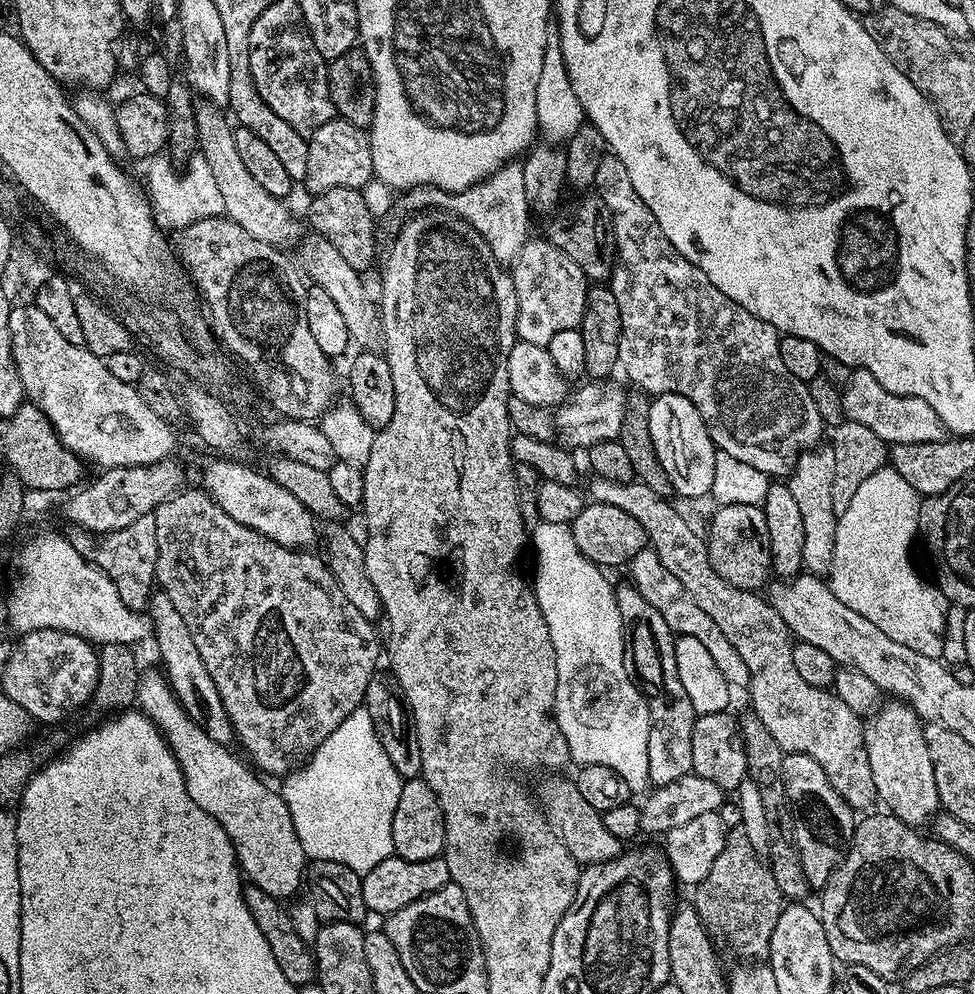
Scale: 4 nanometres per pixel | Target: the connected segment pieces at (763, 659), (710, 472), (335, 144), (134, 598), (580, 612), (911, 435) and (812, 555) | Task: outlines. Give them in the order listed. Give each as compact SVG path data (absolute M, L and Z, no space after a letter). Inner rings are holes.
M602 477L590 480L587 495L595 503L618 506L618 510L626 510L626 514L630 514L630 518L634 518L638 522L638 526L642 526L642 530L646 530L649 545L658 554L662 566L666 566L666 570L670 570L670 574L674 574L683 595L689 596L702 610L706 610L706 614L710 614L710 618L714 618L718 630L722 630L722 634L726 634L726 638L730 638L730 646L734 646L734 650L738 650L738 654L742 656L742 662L746 662L748 671L746 695L752 699L751 711L760 719L762 726L766 726L766 730L770 730L774 742L778 742L778 746L785 754L797 752L814 758L814 762L818 762L818 766L822 766L826 778L830 778L830 786L834 786L834 790L838 790L838 794L842 794L844 801L854 810L868 808L872 803L875 805L878 797L874 786L874 774L870 774L870 758L866 754L865 721L856 716L854 710L850 710L850 706L846 706L846 702L842 702L842 698L838 698L835 692L827 688L809 686L798 675L798 670L794 670L794 654L792 653L794 637L788 631L786 622L782 622L782 618L778 618L778 610L774 610L774 606L768 603L763 595L747 588L736 588L716 573L710 562L705 537L701 533L699 536L688 525L687 518L671 504L673 502L671 499L654 494L654 490L650 490L650 486L639 482L623 484L622 482L607 481Z
M667 392L651 401L648 418L654 454L658 454L658 462L662 462L662 470L666 470L670 478L673 493L677 497L689 496L692 500L699 496L707 497L714 486L714 458L718 449L694 402L690 402L690 398L682 398L682 394L677 392Z
M339 118L326 122L308 140L310 162L306 166L306 178L303 187L309 188L309 193L325 192L335 188L367 189L368 183L373 183L372 143L368 140L368 132L356 128L350 122Z
M155 515L138 518L138 522L130 522L130 526L122 526L122 530L113 532L86 532L76 526L67 533L68 541L94 566L98 566L118 586L118 594L122 594L122 602L135 612L147 609L150 597L156 584L156 567L158 566L158 530Z
M542 522L530 532L530 548L536 551L536 580L534 579L534 591L536 593L536 601L542 610L542 618L546 618L546 626L550 630L550 642L554 642L554 650L556 651L556 669L558 670L558 686L556 687L556 706L554 715L558 726L562 730L562 734L566 738L566 746L568 747L568 755L576 764L583 766L593 764L594 766L608 766L621 779L627 782L632 790L638 788L647 789L648 782L648 747L650 746L650 714L648 707L644 701L644 695L640 693L636 686L635 680L632 678L631 672L628 670L626 663L626 637L624 635L624 627L622 626L622 614L618 614L618 602L614 591L613 581L608 581L603 576L601 565L590 562L590 558L586 558L586 554L582 554L582 550L578 550L578 542L574 542L571 527L558 522Z
M857 367L853 371L850 382L844 384L840 397L844 419L862 422L862 426L874 430L874 434L878 434L878 438L882 438L889 446L902 442L938 442L945 439L945 426L938 414L934 414L934 406L930 406L930 402L920 396L890 394L882 382L878 382L878 378L874 378L874 374L865 368Z
M820 446L815 450L803 452L793 466L792 475L787 477L786 483L802 513L804 568L812 574L827 573L834 554L834 534L838 519L830 494L834 486L834 454L831 447Z

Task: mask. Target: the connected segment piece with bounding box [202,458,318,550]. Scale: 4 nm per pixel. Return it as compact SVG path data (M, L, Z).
M214 458L204 468L203 491L212 497L213 502L222 506L234 522L250 526L258 534L270 538L287 548L308 550L318 540L318 524L310 510L290 494L278 482L274 482L267 471L251 468L248 464L239 464L236 458Z

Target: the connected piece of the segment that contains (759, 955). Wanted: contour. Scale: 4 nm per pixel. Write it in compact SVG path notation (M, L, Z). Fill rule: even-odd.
M741 827L733 828L725 835L722 854L718 854L714 866L710 866L710 874L706 874L701 884L695 885L694 892L694 907L700 913L704 927L713 937L721 936L738 955L748 959L745 961L760 962L767 957L770 950L770 934L774 934L774 925L778 922L780 910L786 900L778 890L778 882L774 882L774 874L750 844Z

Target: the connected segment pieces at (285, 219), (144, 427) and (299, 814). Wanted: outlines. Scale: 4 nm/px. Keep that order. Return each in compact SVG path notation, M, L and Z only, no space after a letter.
M200 106L196 109L198 152L206 158L210 171L214 173L214 183L222 193L224 215L229 220L238 222L238 226L242 226L246 234L254 234L258 242L285 246L284 244L294 243L296 239L299 241L300 224L292 217L291 210L284 205L287 203L279 196L266 194L266 190L262 190L262 186L258 186L258 181L246 171L246 166L238 155L238 142L234 142L234 128L229 117L216 109L219 107L206 107L210 108Z
M35 303L15 305L10 318L10 342L16 369L22 378L24 395L31 403L37 404L46 414L48 421L59 434L61 442L81 460L89 465L97 464L97 469L125 468L126 466L146 466L159 460L169 459L176 448L176 436L172 424L158 418L146 402L142 402L139 387L121 382L106 370L103 359L95 356L83 344L69 342L50 322L47 314L42 314Z
M363 706L352 711L350 718L322 742L315 752L307 757L308 765L297 767L283 777L282 795L288 803L290 818L302 842L302 850L309 861L329 860L342 862L350 866L350 870L358 873L369 872L378 866L378 862L387 860L393 855L392 823L394 822L394 806L398 806L398 794L402 794L404 780L390 766L390 758L386 758L386 750L382 750L382 742L378 742L374 722Z

